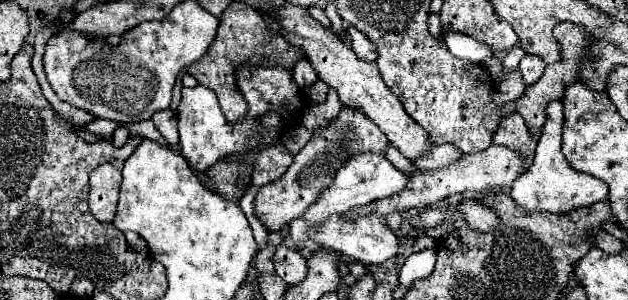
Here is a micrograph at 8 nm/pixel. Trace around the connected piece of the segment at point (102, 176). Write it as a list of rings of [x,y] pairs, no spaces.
[[[105,163],[91,173],[89,207],[95,219],[113,221],[119,199],[119,185],[121,185],[121,171],[115,169],[111,163]]]

